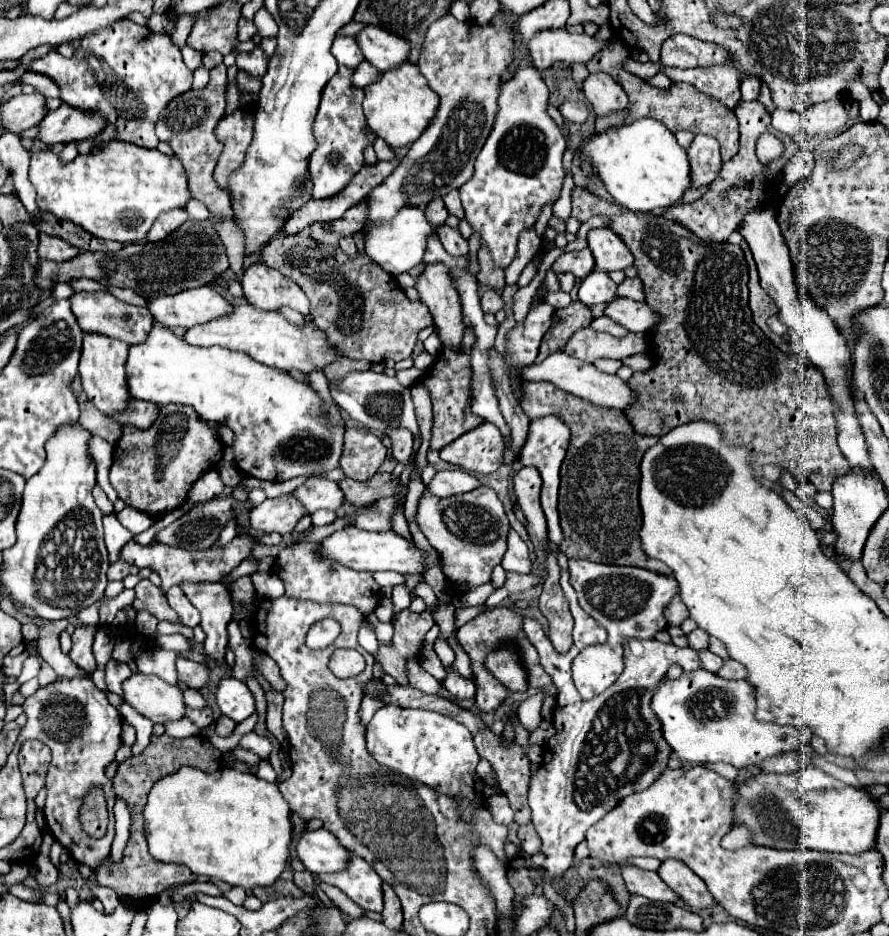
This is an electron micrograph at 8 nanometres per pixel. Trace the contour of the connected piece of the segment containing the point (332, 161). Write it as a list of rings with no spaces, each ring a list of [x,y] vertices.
[[[339,67],[339,71],[329,79],[323,89],[319,111],[313,123],[313,135],[317,141],[317,149],[309,157],[309,181],[313,183],[311,199],[329,199],[341,193],[351,179],[363,167],[363,149],[367,145],[367,137],[363,133],[365,115],[363,115],[363,91],[351,85],[353,69]]]

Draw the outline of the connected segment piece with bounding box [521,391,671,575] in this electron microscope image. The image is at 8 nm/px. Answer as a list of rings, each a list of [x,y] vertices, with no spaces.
[[[565,391],[523,395],[521,407],[530,420],[557,411],[557,415],[561,415],[571,429],[571,443],[561,467],[559,487],[559,517],[565,535],[559,549],[565,553],[565,557],[613,565],[635,565],[669,575],[671,569],[665,563],[649,559],[639,547],[639,463],[643,453],[653,447],[659,437],[639,435],[621,411],[599,407]]]

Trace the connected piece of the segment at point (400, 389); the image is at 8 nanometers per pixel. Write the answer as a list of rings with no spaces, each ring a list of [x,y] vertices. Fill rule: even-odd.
[[[353,371],[343,377],[343,381],[339,381],[337,385],[331,385],[331,397],[339,407],[343,407],[351,415],[351,419],[355,419],[367,431],[375,431],[379,437],[383,437],[387,429],[397,427],[405,427],[417,433],[417,419],[411,393],[397,381],[397,377],[389,377],[385,373],[375,371]]]

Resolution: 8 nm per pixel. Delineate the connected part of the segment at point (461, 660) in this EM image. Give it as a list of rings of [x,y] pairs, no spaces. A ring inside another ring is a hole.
[[[455,631],[451,633],[449,643],[451,643],[453,651],[455,651],[455,661],[453,661],[453,665],[451,665],[449,669],[451,669],[453,673],[457,673],[459,677],[469,679],[469,677],[471,677],[471,659],[469,659],[467,651],[463,649],[463,645],[459,643],[459,639],[457,639],[457,633],[455,633]]]

